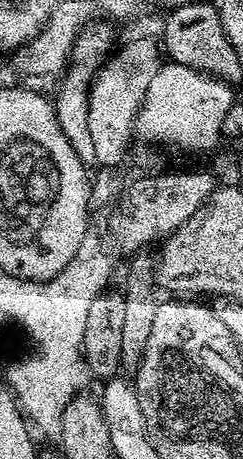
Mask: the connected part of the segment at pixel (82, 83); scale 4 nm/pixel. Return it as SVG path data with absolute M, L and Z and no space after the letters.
M106 22L93 23L78 35L72 51L71 64L67 67L61 79L63 82L57 96L54 96L55 110L61 131L64 132L64 136L68 138L69 143L72 144L72 148L75 149L81 162L88 168L95 167L98 163L96 148L93 147L92 143L92 132L89 131L88 127L89 85L93 81L97 70L101 67L102 61L110 52L108 50L112 44L114 34L109 26L111 25Z

